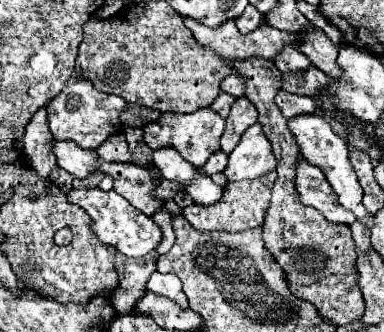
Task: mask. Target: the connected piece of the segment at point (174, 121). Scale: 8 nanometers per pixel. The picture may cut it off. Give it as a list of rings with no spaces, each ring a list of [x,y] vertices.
[[[202,108],[192,114],[170,114],[168,112],[158,122],[144,126],[144,140],[152,150],[170,146],[170,148],[176,148],[194,166],[204,166],[208,156],[220,150],[222,130],[224,130],[224,118],[220,118],[210,108]]]

